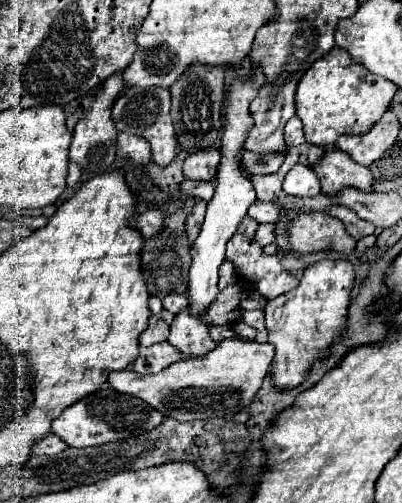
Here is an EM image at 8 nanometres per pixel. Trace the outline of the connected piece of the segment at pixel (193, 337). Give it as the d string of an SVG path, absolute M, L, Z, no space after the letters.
M183 308L181 314L177 314L169 326L169 344L173 344L181 354L185 354L185 358L207 354L205 344L209 340L207 324L199 316L193 316L189 312L189 308Z

